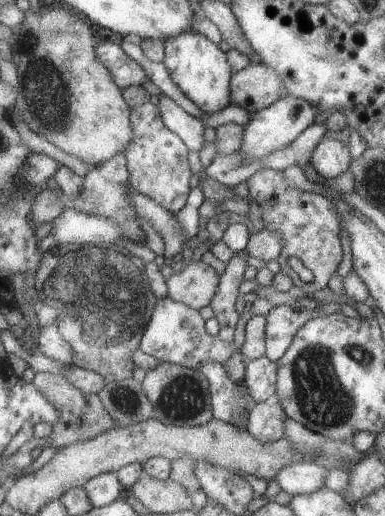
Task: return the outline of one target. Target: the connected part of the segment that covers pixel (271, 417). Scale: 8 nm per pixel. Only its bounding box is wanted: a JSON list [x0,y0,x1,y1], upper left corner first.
[245,398,284,443]

